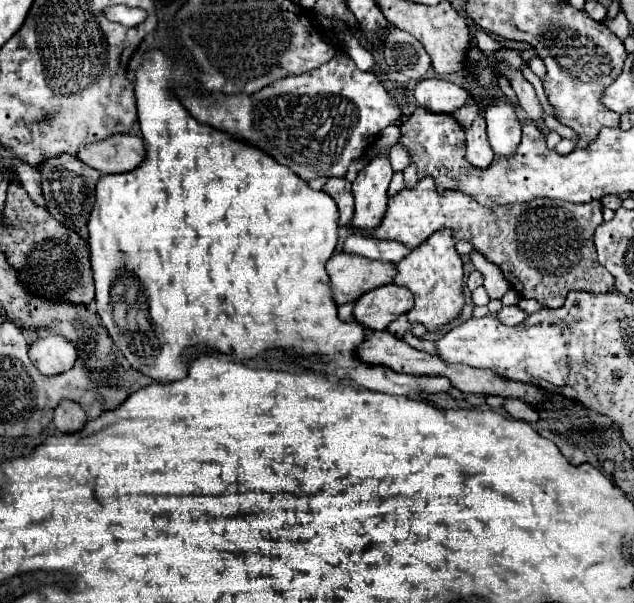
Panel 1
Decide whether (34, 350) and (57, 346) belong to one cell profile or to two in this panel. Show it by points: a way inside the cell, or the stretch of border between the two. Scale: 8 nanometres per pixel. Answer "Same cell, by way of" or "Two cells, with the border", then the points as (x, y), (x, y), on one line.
Same cell, by way of (45, 345)

